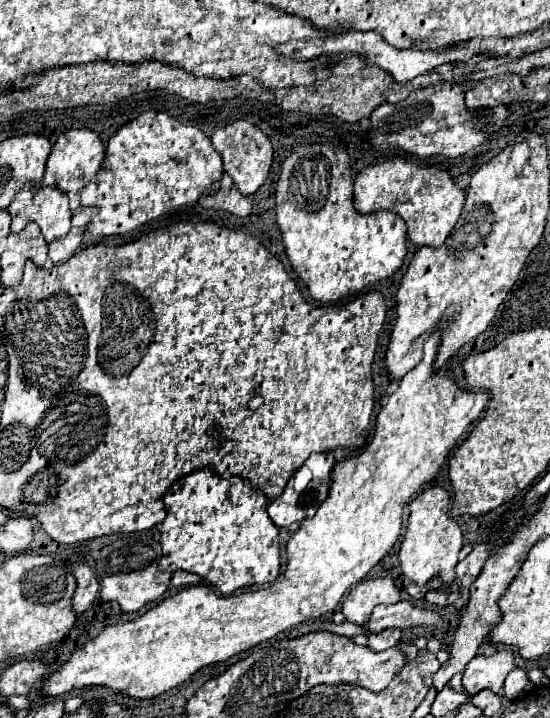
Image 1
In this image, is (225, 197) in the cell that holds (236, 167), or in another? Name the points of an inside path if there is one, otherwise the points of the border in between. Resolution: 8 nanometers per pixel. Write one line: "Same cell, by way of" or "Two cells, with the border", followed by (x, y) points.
Two cells, with the border (224, 172), (228, 173), (232, 177), (232, 180), (234, 181), (236, 188), (240, 191), (240, 194), (249, 197)

